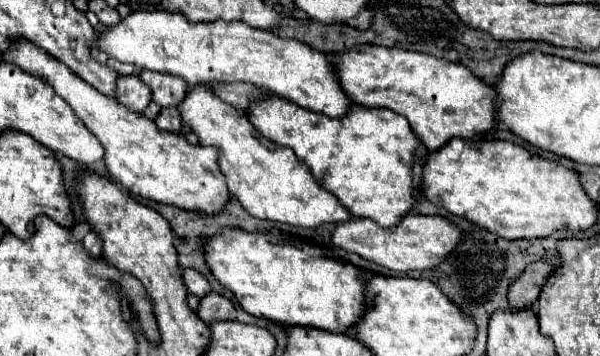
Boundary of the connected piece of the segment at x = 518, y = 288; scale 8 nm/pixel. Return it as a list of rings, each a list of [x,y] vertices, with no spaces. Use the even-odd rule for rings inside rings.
[[[532,262],[526,266],[526,270],[512,280],[508,288],[508,306],[510,310],[528,308],[532,302],[536,302],[536,296],[540,294],[540,284],[548,278],[552,272],[552,264],[548,262]]]

